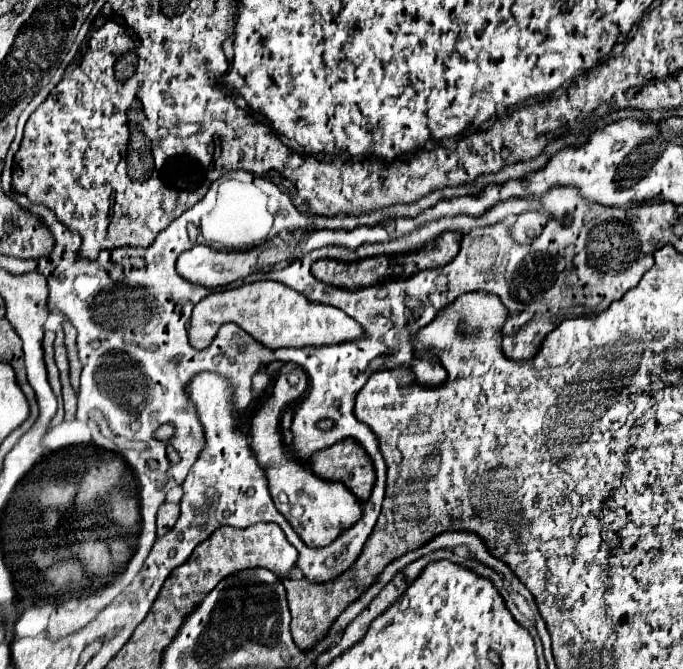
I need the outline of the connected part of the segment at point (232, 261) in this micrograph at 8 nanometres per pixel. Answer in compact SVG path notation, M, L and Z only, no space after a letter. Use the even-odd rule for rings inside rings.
M265 242L265 244L257 246L257 248L245 250L245 252L239 252L239 250L221 252L221 250L213 250L209 246L193 246L191 250L183 252L177 258L177 272L179 272L179 276L183 276L185 280L189 280L191 284L197 284L197 286L205 286L205 288L225 286L225 284L231 284L235 280L243 280L251 272L255 272L257 270L257 256L265 248L269 248L269 242Z

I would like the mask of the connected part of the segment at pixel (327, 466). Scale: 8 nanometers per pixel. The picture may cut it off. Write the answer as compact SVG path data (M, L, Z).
M345 438L333 446L311 454L305 464L323 480L345 484L359 502L365 502L375 484L375 472L365 450L353 440Z

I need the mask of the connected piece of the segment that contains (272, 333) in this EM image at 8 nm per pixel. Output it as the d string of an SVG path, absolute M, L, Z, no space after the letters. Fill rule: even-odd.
M253 282L235 290L213 292L203 298L191 316L189 342L195 348L205 348L215 332L225 322L235 322L243 330L247 330L261 344L277 350L277 348L309 348L309 346L331 346L343 344L347 340L361 340L363 328L357 320L351 320L343 310L307 302L295 290L279 284L279 282Z

